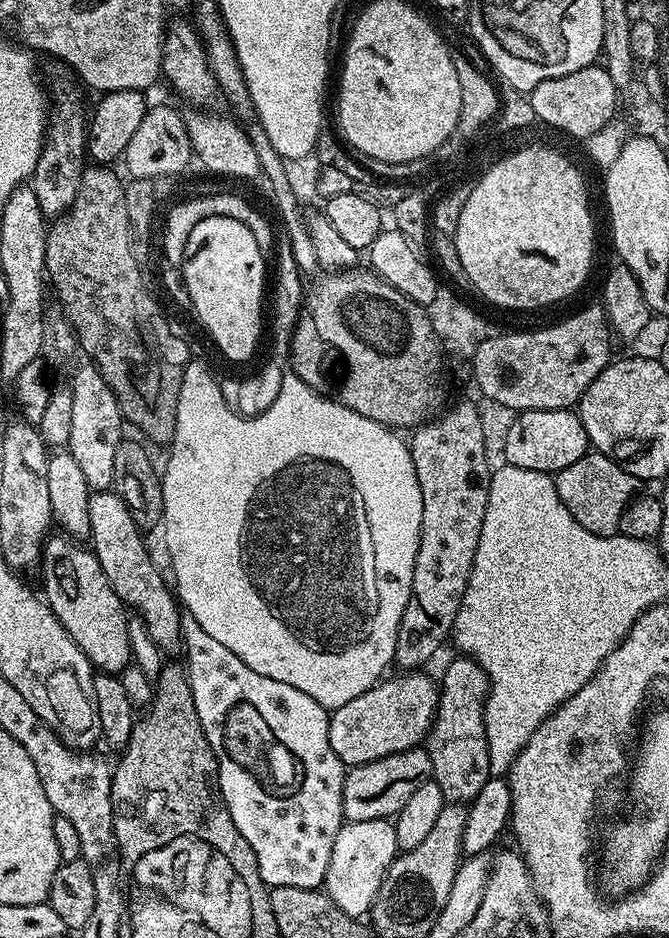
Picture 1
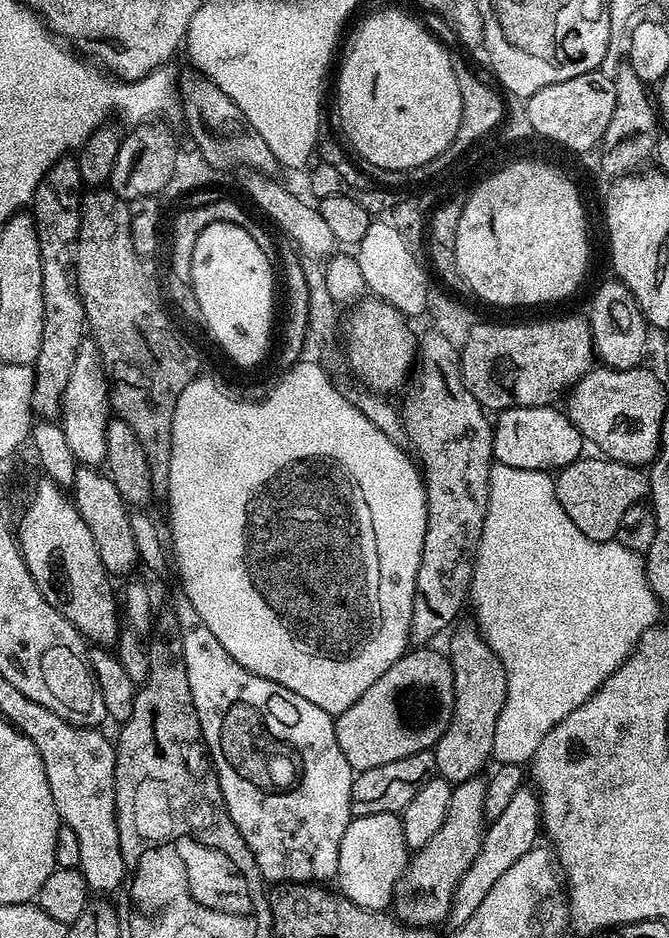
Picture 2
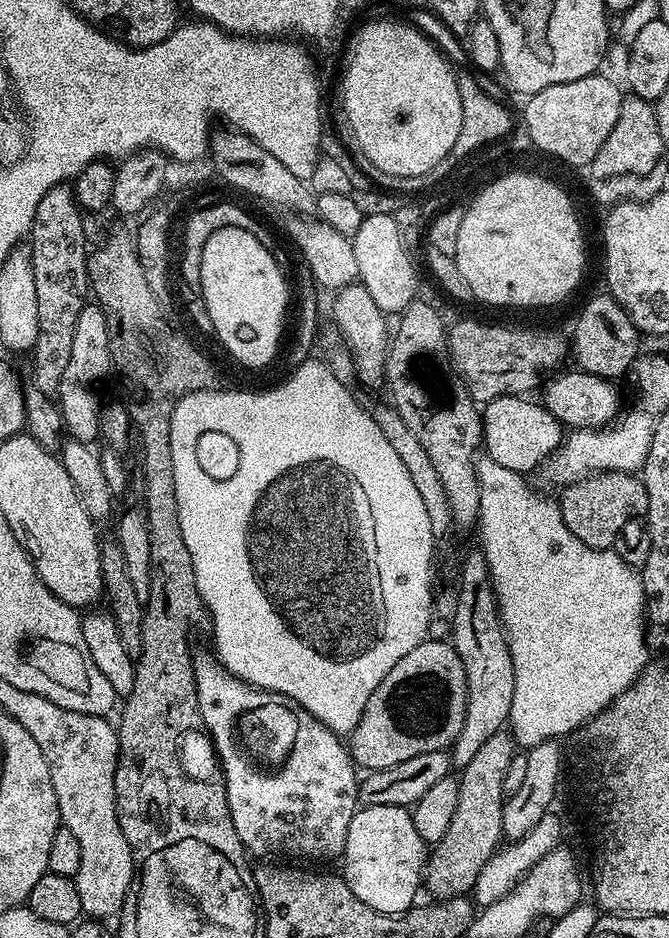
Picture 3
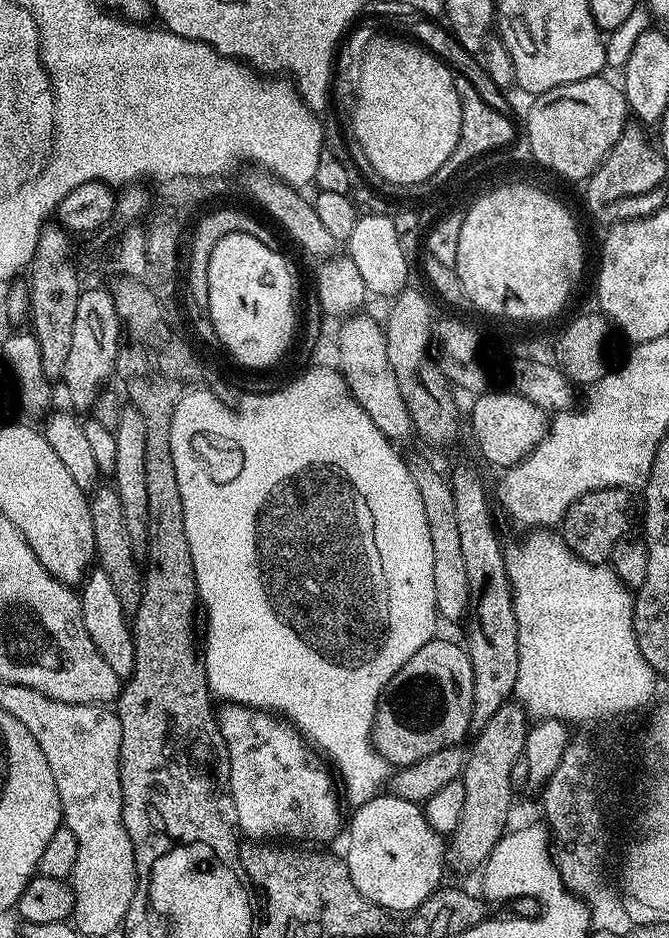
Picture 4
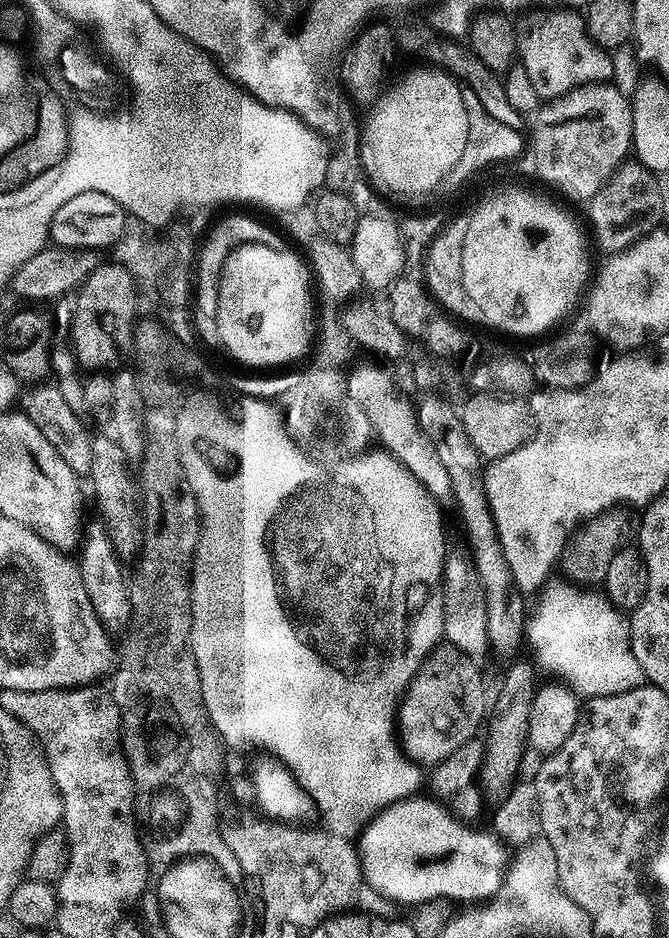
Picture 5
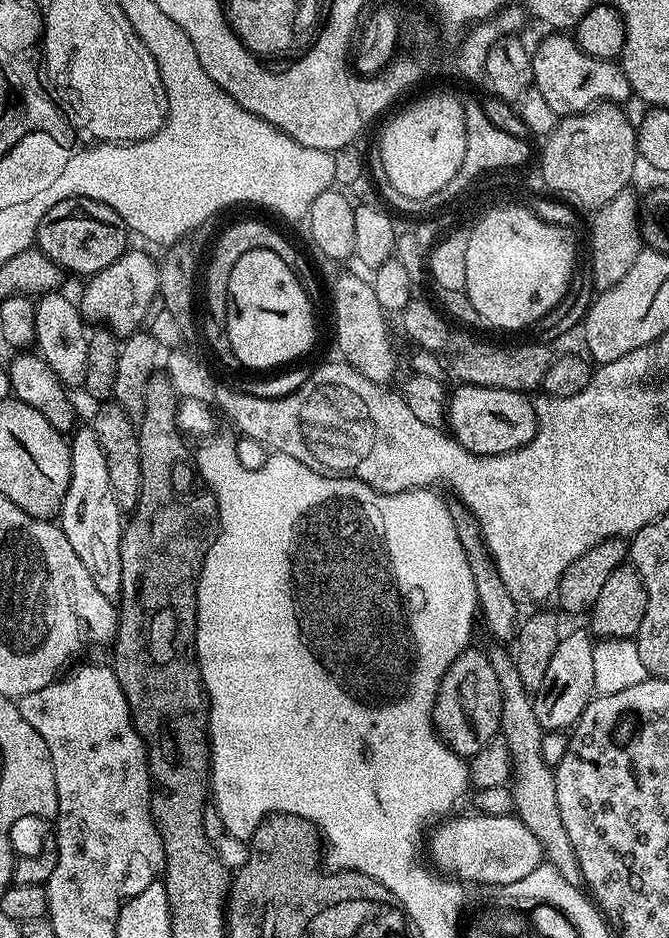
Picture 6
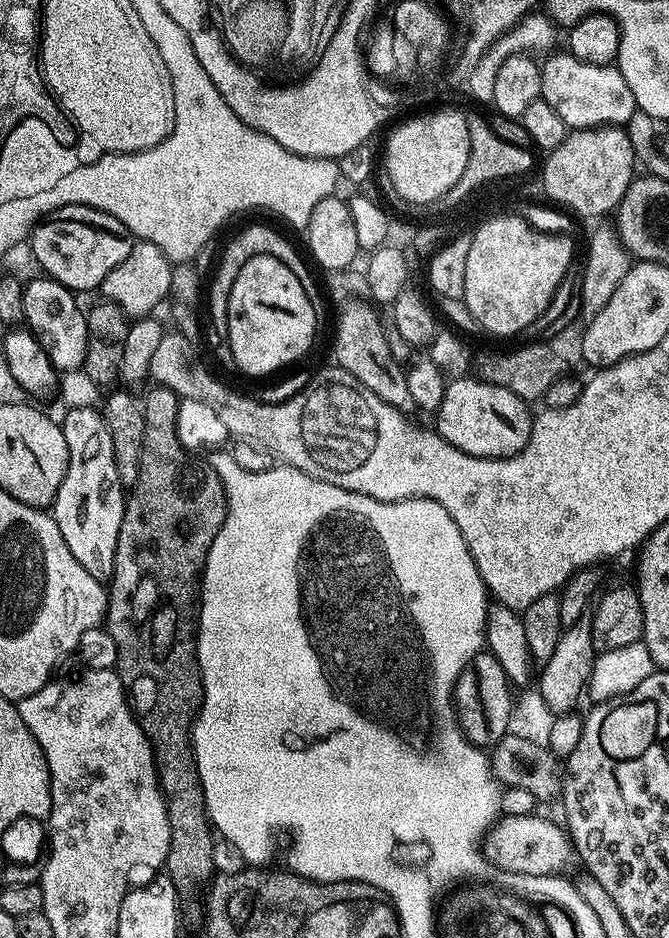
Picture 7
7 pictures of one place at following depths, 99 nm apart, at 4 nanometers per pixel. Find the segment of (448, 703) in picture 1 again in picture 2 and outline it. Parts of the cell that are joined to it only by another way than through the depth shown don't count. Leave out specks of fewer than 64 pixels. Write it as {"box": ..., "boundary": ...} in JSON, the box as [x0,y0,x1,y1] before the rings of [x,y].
{"box":[436,626,506,786],"boundary":[[[475,626],[460,628],[452,636],[452,641],[446,647],[448,661],[452,663],[452,677],[454,678],[454,710],[450,718],[450,726],[436,743],[436,770],[443,779],[455,786],[467,780],[477,779],[484,768],[484,763],[492,760],[492,747],[494,746],[494,726],[498,722],[498,714],[506,698],[506,672],[502,670],[502,662],[490,650],[484,641],[480,629]]]}

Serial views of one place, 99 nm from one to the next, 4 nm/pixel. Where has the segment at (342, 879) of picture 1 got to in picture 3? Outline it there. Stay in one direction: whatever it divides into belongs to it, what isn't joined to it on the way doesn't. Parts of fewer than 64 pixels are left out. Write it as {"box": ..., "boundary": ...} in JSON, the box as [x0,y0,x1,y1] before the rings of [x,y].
{"box":[342,806,426,916],"boundary":[[[370,806],[357,810],[350,822],[342,863],[344,881],[359,900],[366,902],[366,906],[384,912],[387,916],[407,913],[413,907],[412,899],[415,898],[416,891],[421,891],[426,863],[426,845],[418,830],[414,830],[411,811],[398,806]]]}

